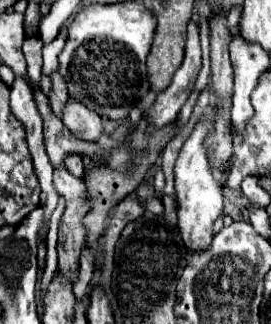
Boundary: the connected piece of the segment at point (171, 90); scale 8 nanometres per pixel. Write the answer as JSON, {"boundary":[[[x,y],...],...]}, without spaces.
{"boundary":[[[189,21],[187,27],[187,43],[185,43],[185,59],[181,67],[175,71],[171,85],[161,91],[149,109],[149,123],[153,127],[165,127],[173,123],[179,115],[179,109],[187,101],[193,91],[197,73],[201,69],[201,47],[199,47],[199,27],[195,21]]]}

